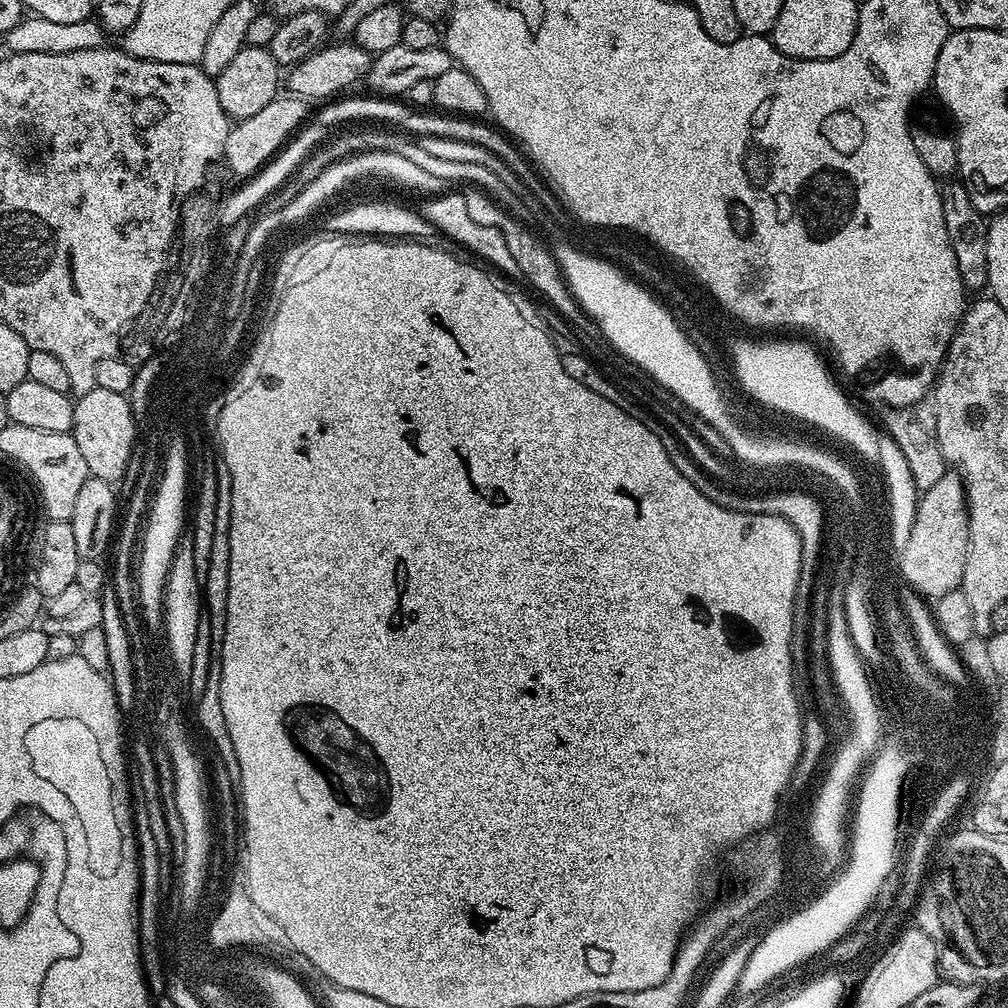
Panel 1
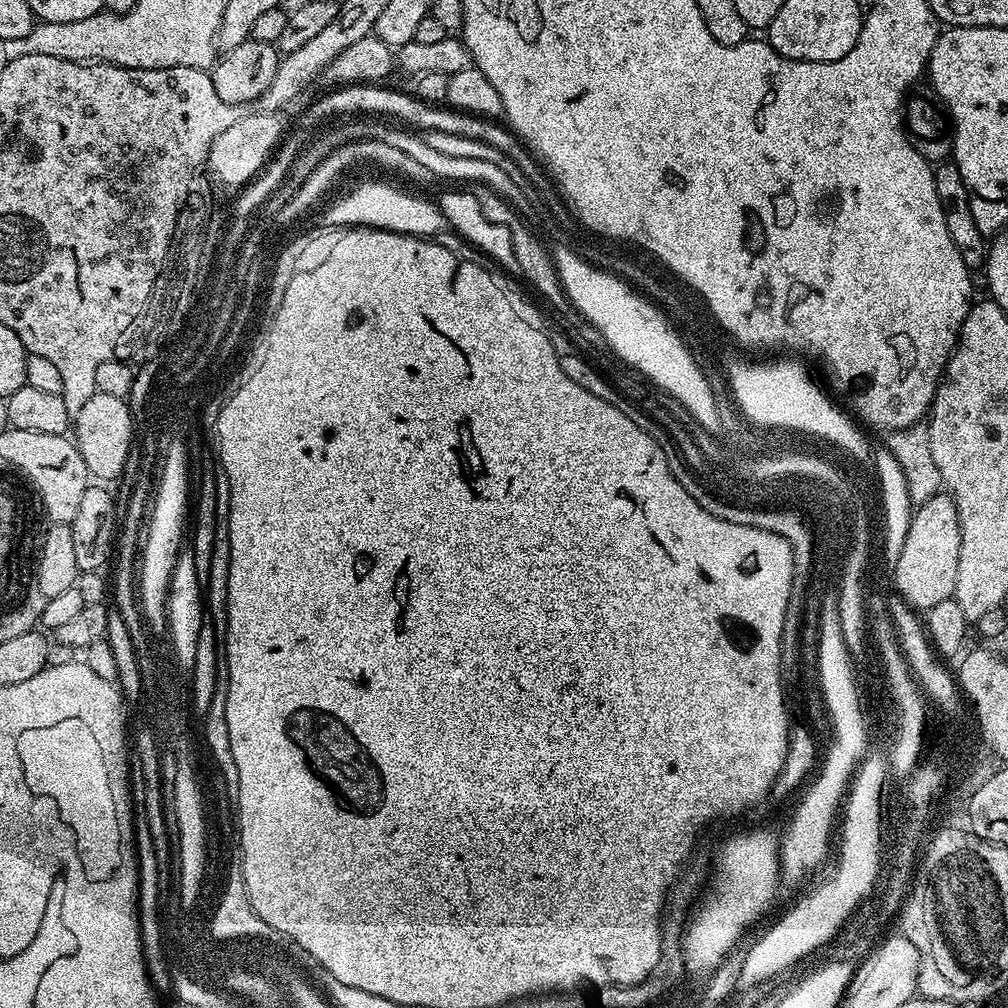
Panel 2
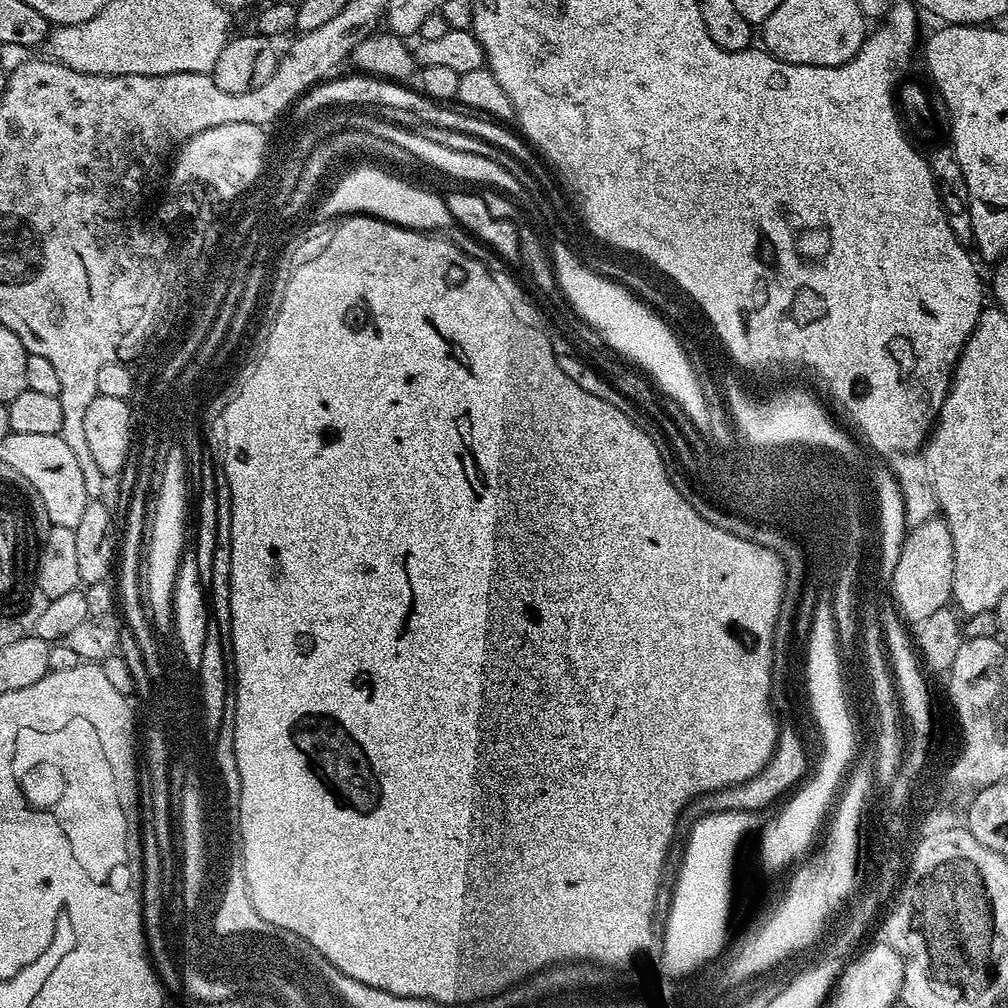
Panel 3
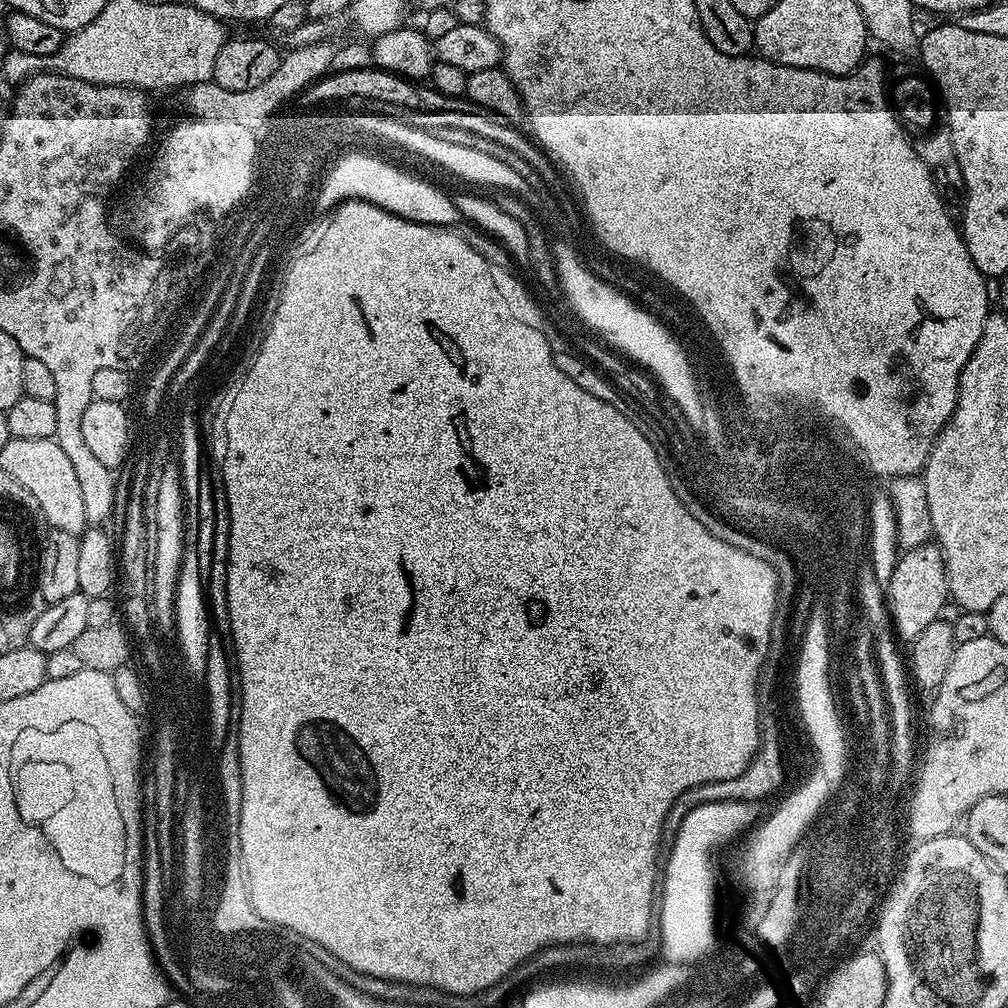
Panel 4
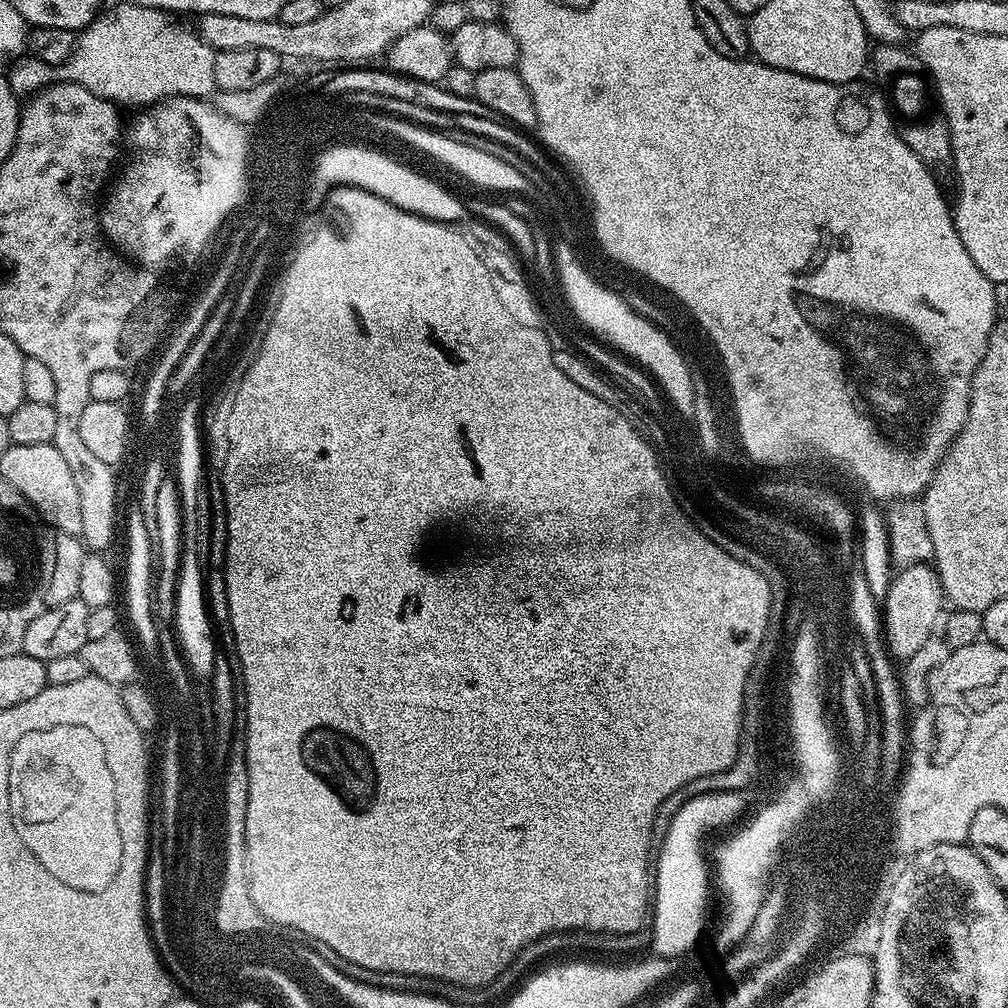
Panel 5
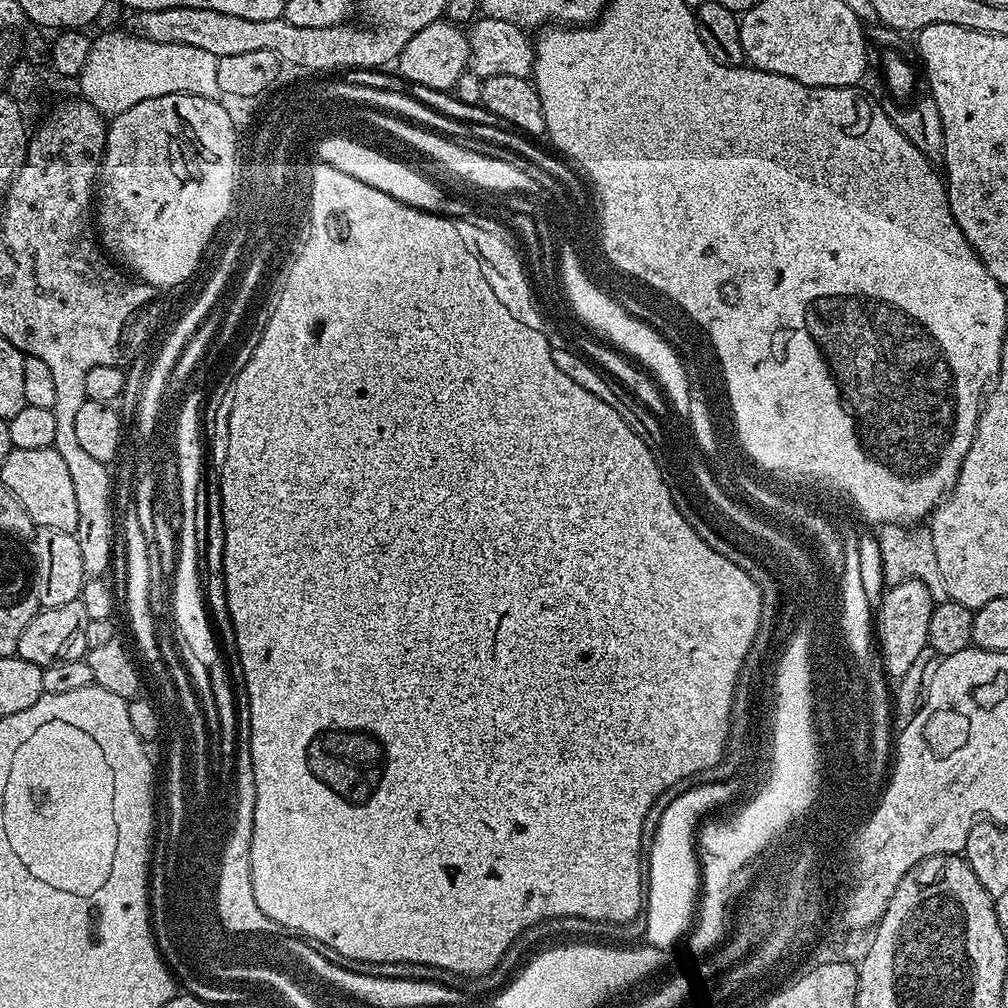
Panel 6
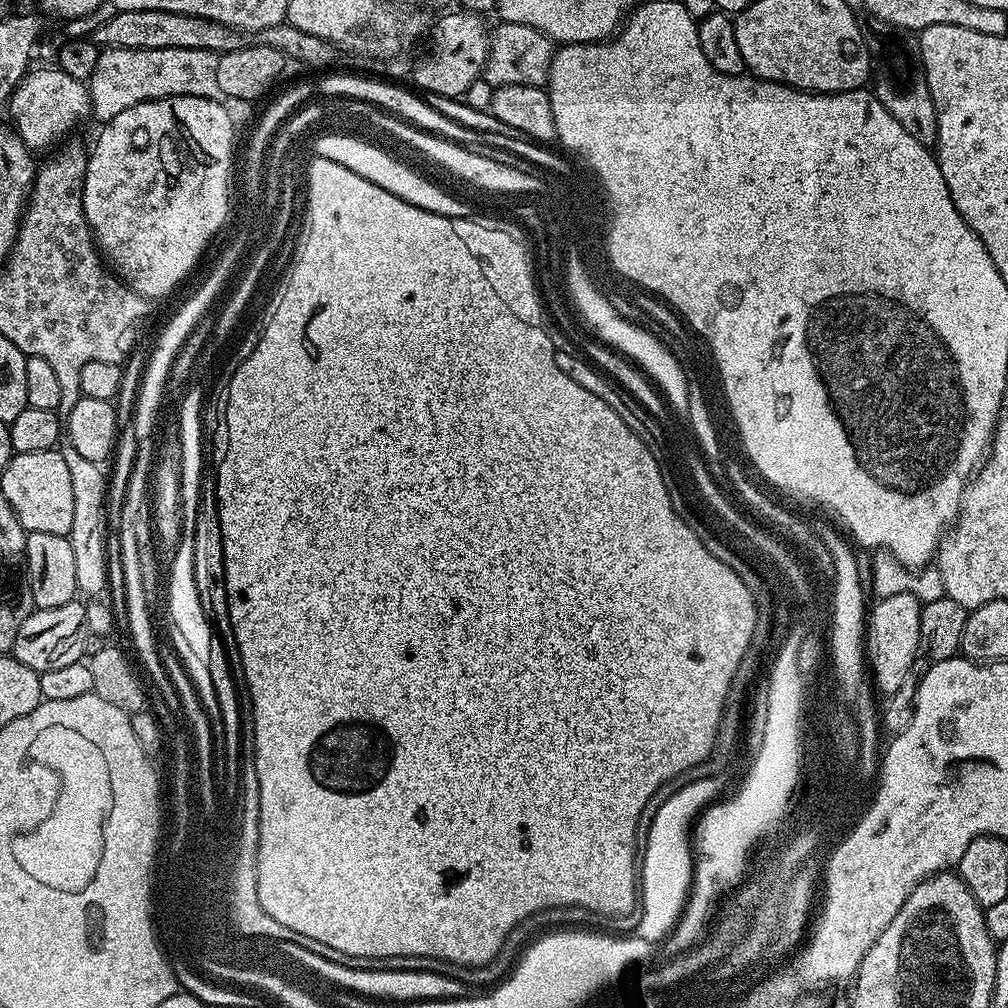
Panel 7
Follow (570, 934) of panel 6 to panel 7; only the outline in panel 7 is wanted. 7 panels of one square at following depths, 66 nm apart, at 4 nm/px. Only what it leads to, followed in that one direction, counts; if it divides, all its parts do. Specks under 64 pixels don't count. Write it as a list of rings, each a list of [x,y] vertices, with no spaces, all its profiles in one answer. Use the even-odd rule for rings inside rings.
[[[554,906],[541,912],[530,914],[518,926],[510,930],[510,934],[504,939],[500,947],[500,953],[486,966],[479,968],[461,968],[454,962],[446,962],[438,958],[426,958],[425,956],[387,956],[386,958],[370,958],[369,956],[355,956],[354,954],[342,954],[342,950],[334,950],[334,946],[326,946],[322,942],[314,942],[314,938],[299,937],[300,943],[306,950],[327,958],[332,964],[346,966],[346,970],[366,970],[367,972],[433,972],[442,978],[450,978],[462,986],[468,984],[476,990],[484,990],[489,986],[500,984],[512,972],[514,965],[520,959],[522,953],[529,945],[536,940],[542,939],[552,933],[575,930],[587,933],[603,933],[605,936],[619,937],[621,934],[628,934],[637,927],[638,920],[635,915],[625,914],[622,916],[607,916],[601,912],[587,912],[582,906]]]

